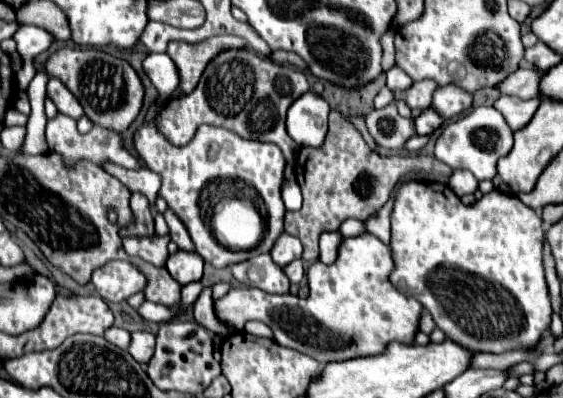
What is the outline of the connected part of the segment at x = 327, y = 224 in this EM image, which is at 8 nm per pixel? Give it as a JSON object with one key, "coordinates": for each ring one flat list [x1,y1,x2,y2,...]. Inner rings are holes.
{"coordinates":[[341,113,329,115,329,131,321,147,301,147,295,161,295,179,303,193,303,207,299,211,285,213,285,233,301,239,303,255,301,261,313,263,319,257,319,233,337,231,339,225,353,217,365,221,377,213,389,199,389,193,397,179,409,171,423,171,431,181,447,183,451,167,437,161,433,155,413,155,413,157,381,157,369,151,361,133,343,121]]}

